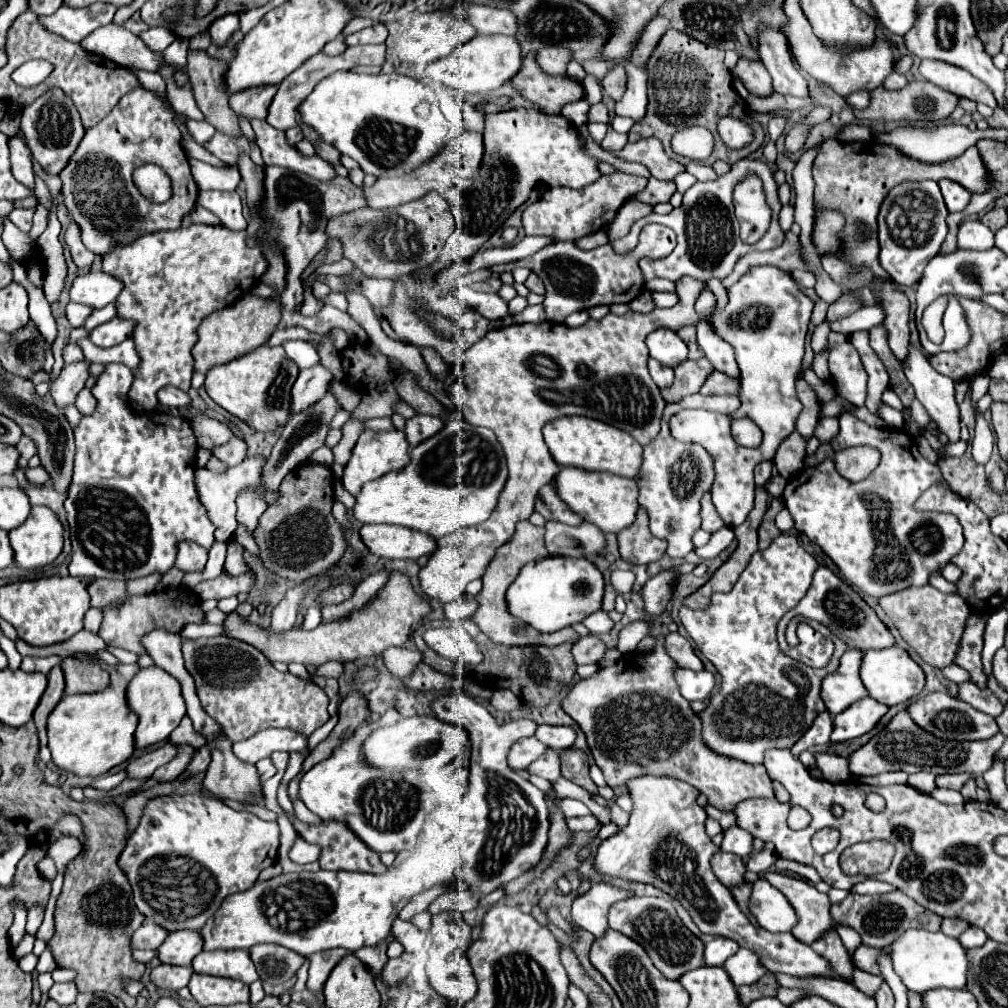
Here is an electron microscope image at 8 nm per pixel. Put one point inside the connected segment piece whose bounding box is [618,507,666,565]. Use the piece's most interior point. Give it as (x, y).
(637, 545)

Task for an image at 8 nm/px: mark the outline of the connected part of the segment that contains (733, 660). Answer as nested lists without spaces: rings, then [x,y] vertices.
[[[780,533],[766,551],[756,551],[752,555],[748,567],[742,571],[732,591],[714,593],[706,609],[698,611],[688,607],[680,609],[680,621],[684,629],[694,639],[702,655],[716,667],[716,671],[722,677],[720,689],[710,697],[706,709],[698,713],[698,719],[702,723],[702,739],[714,753],[738,759],[742,763],[762,765],[764,753],[768,749],[790,749],[806,733],[814,717],[824,711],[824,703],[820,699],[820,683],[824,675],[838,669],[838,661],[846,651],[846,643],[842,643],[836,635],[830,633],[828,637],[836,645],[834,655],[826,667],[812,669],[784,655],[776,639],[778,621],[804,597],[792,593],[806,593],[816,569],[818,569],[816,561],[800,547],[798,533]]]

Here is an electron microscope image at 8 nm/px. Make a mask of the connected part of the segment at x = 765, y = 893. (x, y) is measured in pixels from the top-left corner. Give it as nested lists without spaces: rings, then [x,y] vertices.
[[[762,877],[752,887],[748,909],[756,917],[758,925],[772,933],[790,931],[796,923],[796,915],[788,899]]]

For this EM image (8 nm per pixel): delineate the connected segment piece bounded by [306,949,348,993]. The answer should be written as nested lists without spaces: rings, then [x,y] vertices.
[[[328,949],[328,951],[312,953],[312,955],[308,957],[308,961],[310,961],[310,971],[308,971],[310,977],[308,977],[308,983],[306,983],[308,991],[312,991],[312,993],[322,993],[324,983],[326,983],[326,979],[330,977],[332,967],[334,967],[344,955],[348,955],[346,949]]]

